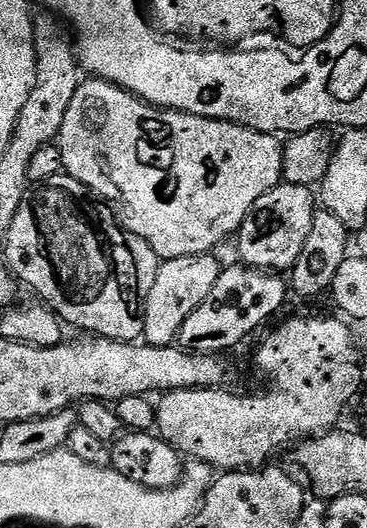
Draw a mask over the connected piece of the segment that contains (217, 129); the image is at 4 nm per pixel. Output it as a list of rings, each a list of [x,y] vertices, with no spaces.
[[[90,77],[88,80],[82,81],[80,88],[75,92],[75,97],[71,99],[71,108],[67,108],[67,116],[63,116],[59,145],[63,156],[64,173],[70,174],[88,190],[92,190],[94,195],[103,196],[104,201],[116,207],[119,211],[121,225],[135,236],[150,243],[153,249],[159,252],[162,259],[182,258],[183,256],[195,256],[202,252],[216,251],[216,246],[224,238],[232,239],[241,229],[247,212],[251,212],[251,208],[255,208],[255,200],[259,200],[259,196],[267,196],[267,192],[271,192],[283,181],[283,142],[278,135],[264,134],[234,122],[224,122],[214,118],[184,114],[178,110],[163,110],[160,106],[150,106],[142,98],[136,98],[131,92],[119,88],[113,82],[104,82],[102,78]]]

